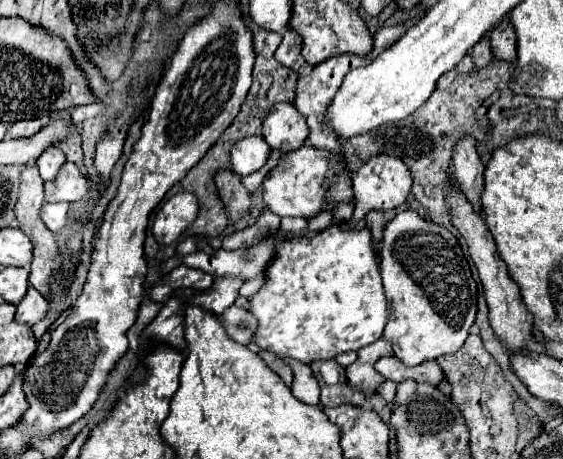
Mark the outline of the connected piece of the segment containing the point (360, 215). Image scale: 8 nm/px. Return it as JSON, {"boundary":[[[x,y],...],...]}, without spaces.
{"boundary":[[[374,155],[370,161],[366,161],[356,175],[352,175],[352,189],[354,189],[354,215],[348,221],[348,225],[354,229],[370,211],[380,211],[380,213],[392,213],[398,209],[402,203],[406,203],[410,189],[412,189],[412,177],[410,169],[404,165],[400,157],[394,155]]]}

